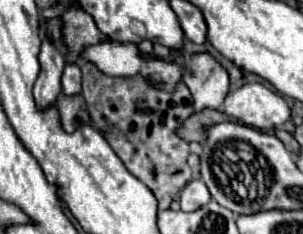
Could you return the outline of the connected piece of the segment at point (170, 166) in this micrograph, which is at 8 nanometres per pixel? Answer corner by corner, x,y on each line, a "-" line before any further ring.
80,60
78,64
84,74
82,94
88,102
94,126
104,132
108,144
114,148
124,166
154,192
160,210
166,210
172,198
190,182
192,174
186,164
190,146
174,132
180,120
194,112
190,90
186,84
178,84
176,92
168,94
158,88
150,88
144,80
106,76
90,62

